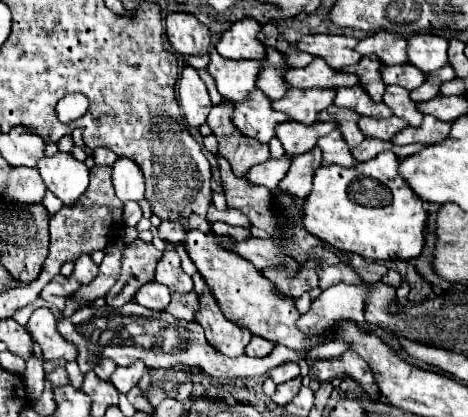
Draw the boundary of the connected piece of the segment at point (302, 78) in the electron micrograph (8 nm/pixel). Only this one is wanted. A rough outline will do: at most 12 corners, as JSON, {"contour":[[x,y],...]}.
{"contour":[[322,58],[288,68],[290,88],[340,88],[358,76],[332,70]]}

